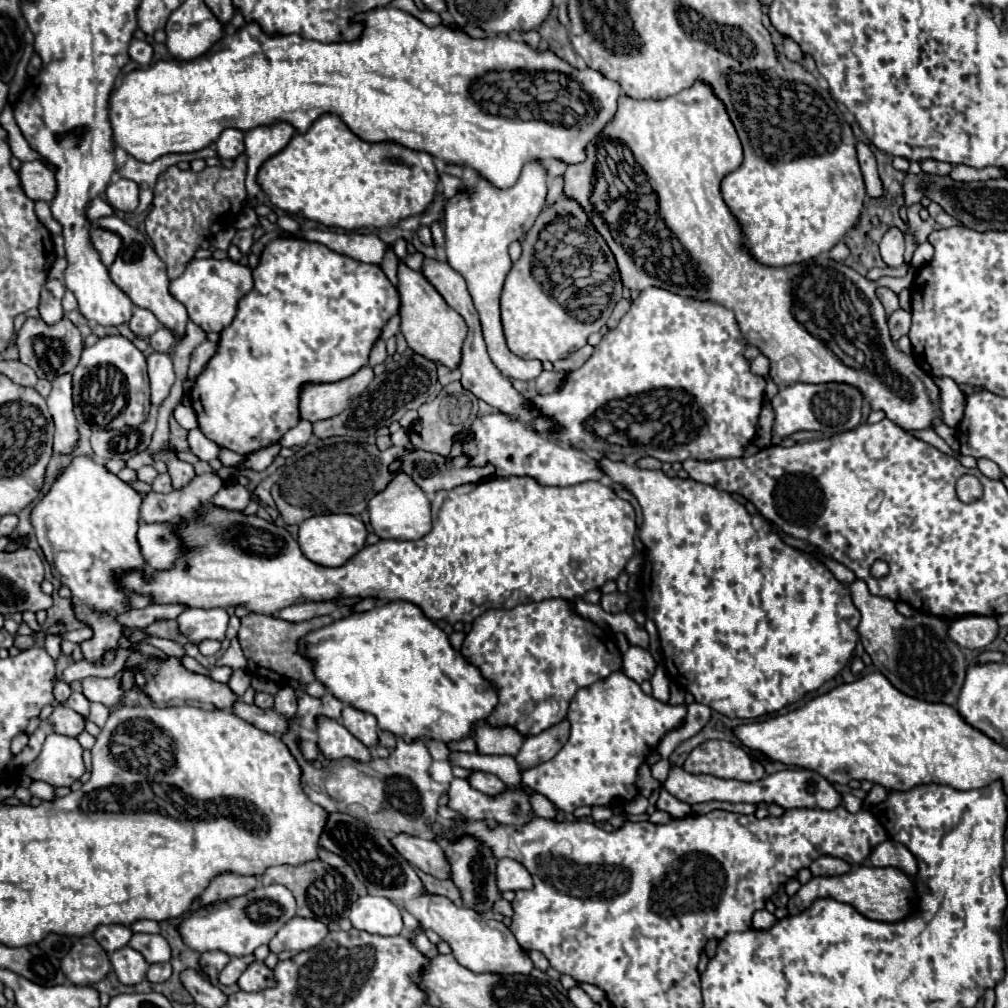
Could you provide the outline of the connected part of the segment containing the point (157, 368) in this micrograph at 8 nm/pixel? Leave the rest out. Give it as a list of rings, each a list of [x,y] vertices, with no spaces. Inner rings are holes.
[[[153,352],[147,356],[147,368],[151,380],[151,402],[161,404],[169,396],[171,386],[175,384],[171,356],[167,352]]]

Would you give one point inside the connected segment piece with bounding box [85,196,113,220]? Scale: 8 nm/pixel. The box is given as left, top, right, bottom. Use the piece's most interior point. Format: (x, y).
(98, 207)

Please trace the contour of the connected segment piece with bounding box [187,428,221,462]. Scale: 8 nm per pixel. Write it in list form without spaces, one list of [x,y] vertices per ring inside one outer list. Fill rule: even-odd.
[[[199,428],[189,430],[187,442],[189,442],[191,452],[193,452],[197,458],[207,460],[207,462],[209,462],[211,458],[217,458],[217,454],[219,454],[219,450],[221,450],[221,448],[219,448],[215,442],[211,442]]]

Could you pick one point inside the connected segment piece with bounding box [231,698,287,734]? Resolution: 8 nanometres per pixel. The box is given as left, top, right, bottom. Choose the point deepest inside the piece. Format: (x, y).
(268, 720)

